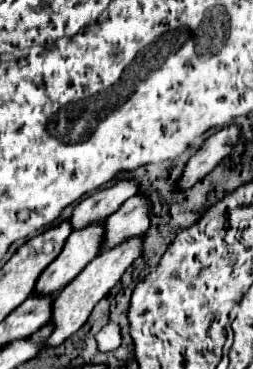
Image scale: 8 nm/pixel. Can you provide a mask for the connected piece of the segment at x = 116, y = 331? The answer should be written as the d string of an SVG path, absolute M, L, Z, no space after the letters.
M109 324L105 326L99 334L97 334L97 344L101 352L111 352L115 348L121 346L121 328L117 324Z

